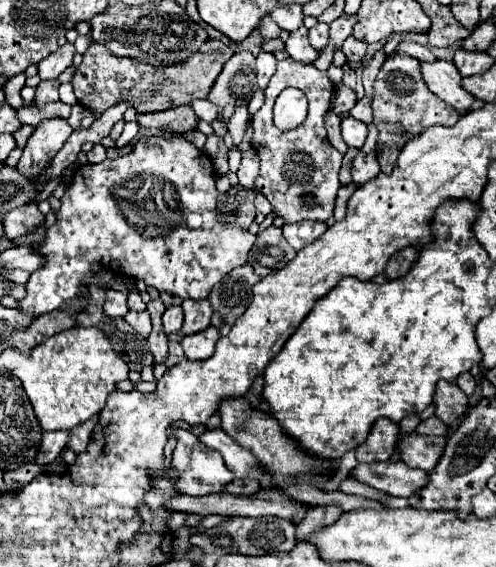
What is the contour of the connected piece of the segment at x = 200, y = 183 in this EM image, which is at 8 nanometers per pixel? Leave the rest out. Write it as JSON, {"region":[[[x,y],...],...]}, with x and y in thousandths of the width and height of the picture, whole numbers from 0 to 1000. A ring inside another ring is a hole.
{"region":[[[349,235],[345,242],[321,242],[321,238],[300,238],[300,242],[284,242],[272,256],[268,256],[268,266],[256,270],[256,273],[244,273],[236,280],[212,280],[208,287],[196,287],[196,291],[167,291],[167,295],[155,295],[151,305],[147,305],[147,316],[139,323],[139,330],[131,333],[131,344],[123,347],[123,369],[111,372],[111,397],[103,404],[95,404],[87,425],[79,432],[67,432],[67,439],[87,453],[87,471],[79,471],[75,478],[63,481],[58,496],[50,499],[50,524],[38,534],[38,552],[50,552],[50,556],[63,556],[63,559],[79,559],[87,552],[99,552],[99,549],[111,549],[111,545],[123,545],[131,534],[143,534],[151,531],[163,513],[171,510],[171,492],[183,489],[192,478],[188,471],[192,467],[212,467],[212,471],[228,471],[232,478],[244,478],[248,485],[264,489],[264,492],[284,492],[292,496],[296,506],[313,506],[317,513],[333,513],[333,517],[345,517],[345,520],[357,520],[365,527],[413,527],[421,520],[421,513],[429,510],[433,499],[442,499],[466,474],[474,471],[486,471],[498,464],[498,450],[514,429],[514,414],[506,414],[502,407],[490,407],[486,400],[454,400],[454,397],[442,397],[438,386],[433,386],[433,369],[438,369],[438,333],[433,333],[433,298],[429,298],[429,287],[425,280],[401,266],[385,249],[377,249],[377,242],[369,235]],[[389,379],[401,379],[405,390],[397,397],[385,393],[385,383]]]}

